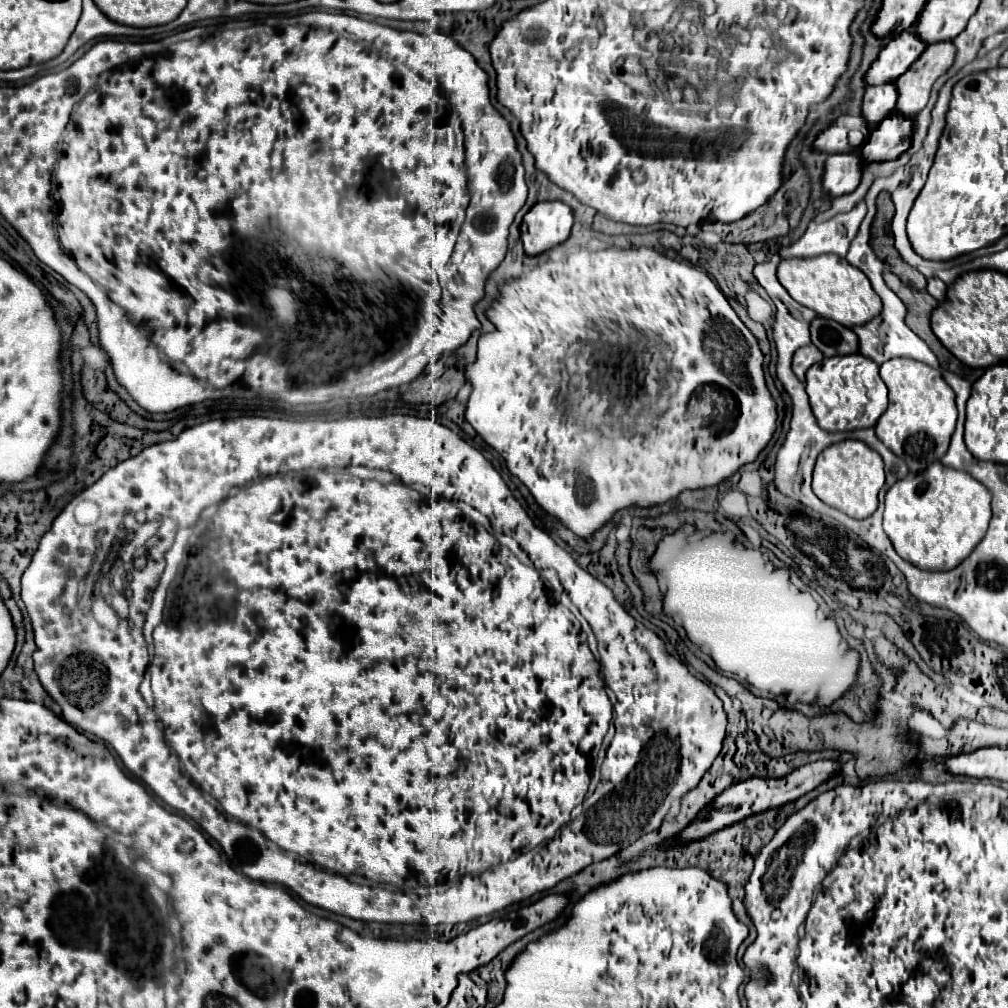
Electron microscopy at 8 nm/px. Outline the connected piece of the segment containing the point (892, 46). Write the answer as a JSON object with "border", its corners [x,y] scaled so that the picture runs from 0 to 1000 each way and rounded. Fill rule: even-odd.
{"border":[[[897,31],[879,47],[875,47],[871,59],[867,59],[861,72],[857,74],[857,82],[877,84],[879,80],[887,80],[913,57],[915,51],[917,43],[905,31]]]}

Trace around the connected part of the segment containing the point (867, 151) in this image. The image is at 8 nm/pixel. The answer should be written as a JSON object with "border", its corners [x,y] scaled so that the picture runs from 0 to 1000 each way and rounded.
{"border":[[[883,112],[883,116],[879,116],[863,130],[859,144],[853,148],[853,156],[857,162],[865,162],[871,158],[887,160],[903,146],[903,134],[905,120],[891,112]]]}

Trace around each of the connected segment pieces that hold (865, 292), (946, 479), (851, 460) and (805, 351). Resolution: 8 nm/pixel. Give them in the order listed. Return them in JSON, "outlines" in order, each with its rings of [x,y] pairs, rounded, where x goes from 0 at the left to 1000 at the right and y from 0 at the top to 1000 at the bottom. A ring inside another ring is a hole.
{"outlines":[[[[812,253],[804,257],[780,257],[772,263],[772,279],[780,285],[780,289],[798,305],[810,309],[817,316],[827,316],[837,324],[855,322],[867,316],[875,299],[867,291],[863,277],[847,263],[843,263],[835,255],[827,253]]],[[[931,457],[917,467],[901,469],[881,485],[877,527],[897,557],[921,566],[940,566],[976,535],[984,513],[982,495],[972,477]]],[[[839,436],[819,443],[808,461],[806,485],[812,495],[819,501],[839,509],[845,515],[859,515],[871,503],[871,489],[877,481],[877,459],[875,453],[855,438]]],[[[800,342],[800,344],[794,344],[790,350],[788,350],[788,354],[786,354],[786,366],[788,366],[788,370],[790,370],[790,374],[794,376],[794,378],[798,378],[798,370],[800,370],[800,366],[804,364],[804,362],[808,362],[808,360],[812,360],[812,358],[815,358],[815,350],[813,350],[813,346],[810,346],[810,342]]]]}

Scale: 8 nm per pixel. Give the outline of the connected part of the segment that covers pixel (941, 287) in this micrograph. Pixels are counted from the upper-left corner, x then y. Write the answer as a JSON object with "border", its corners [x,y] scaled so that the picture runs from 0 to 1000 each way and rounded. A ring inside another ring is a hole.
{"border":[[[925,275],[925,277],[921,277],[921,291],[925,295],[929,295],[931,299],[937,299],[937,295],[938,295],[938,283],[933,277]]]}

